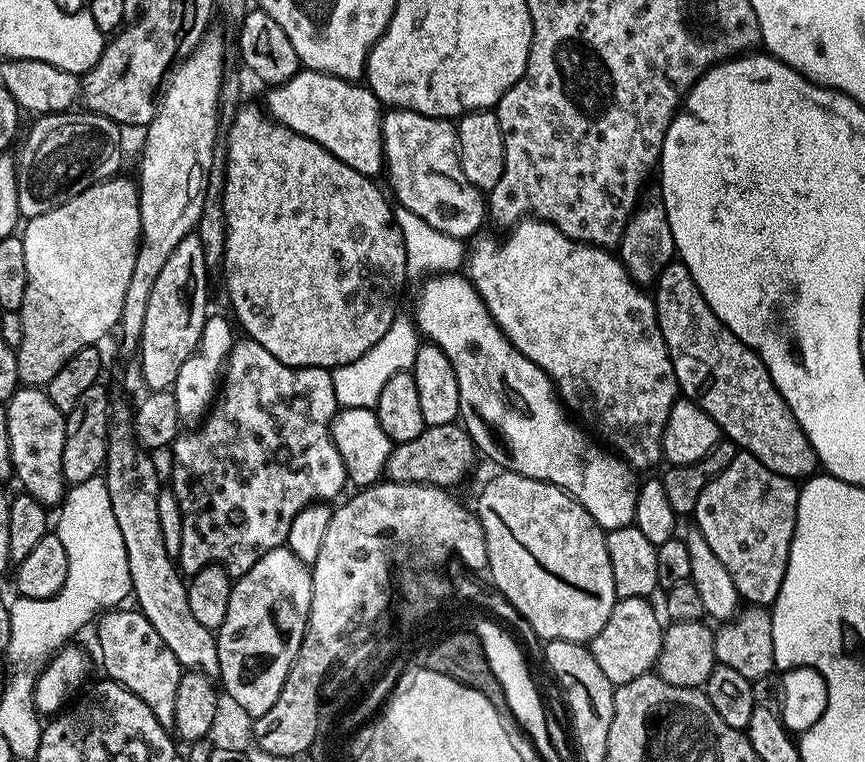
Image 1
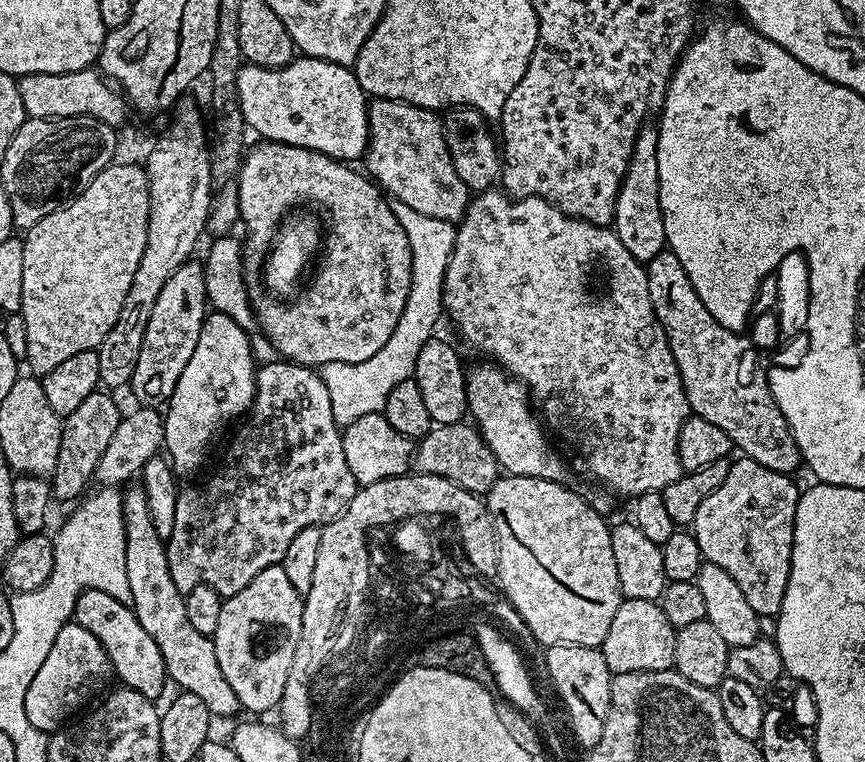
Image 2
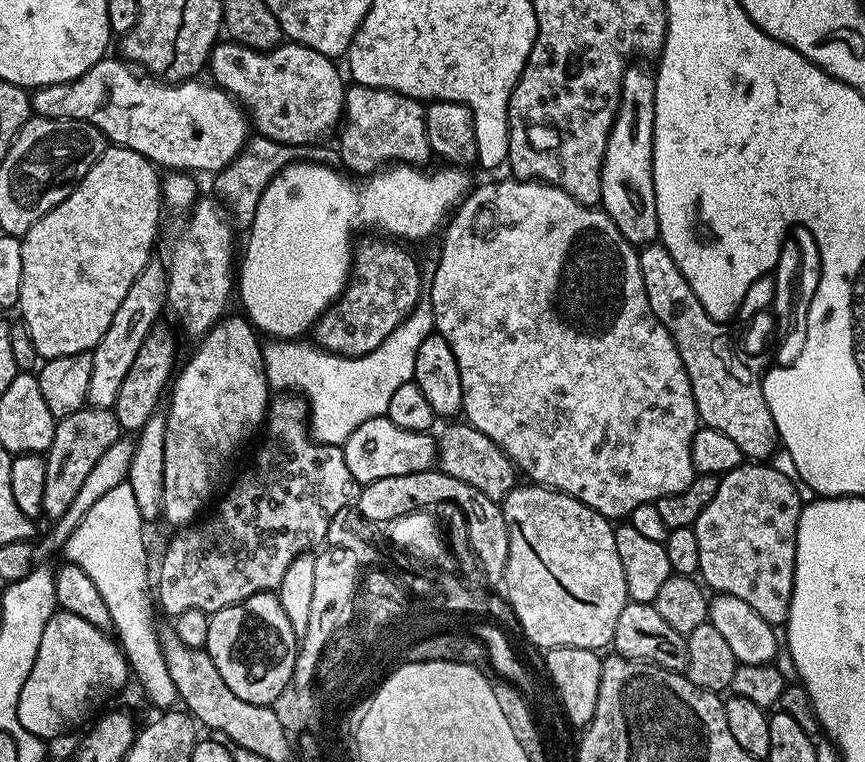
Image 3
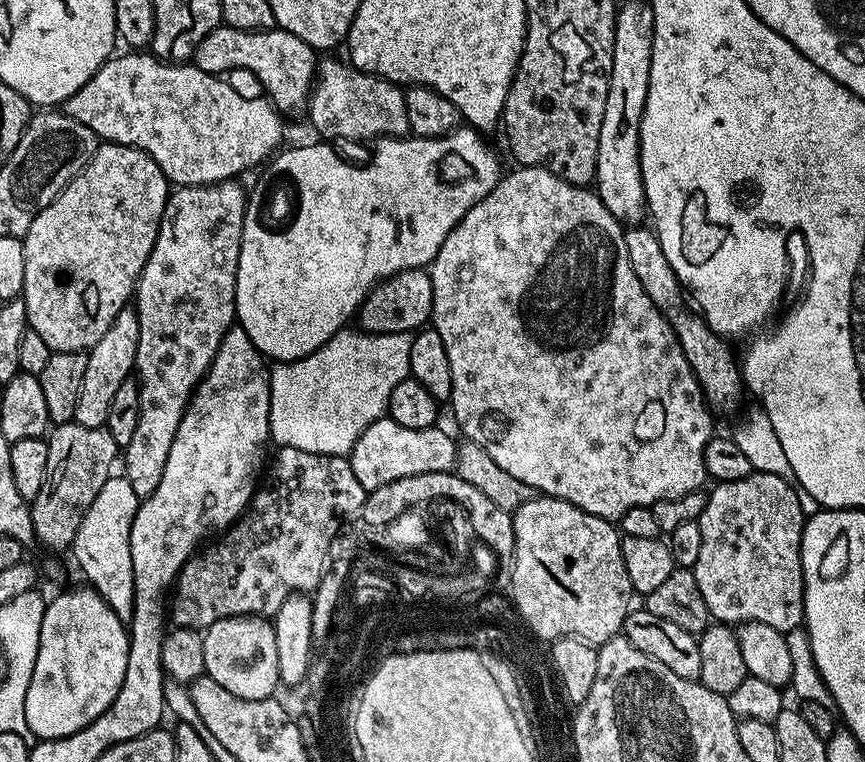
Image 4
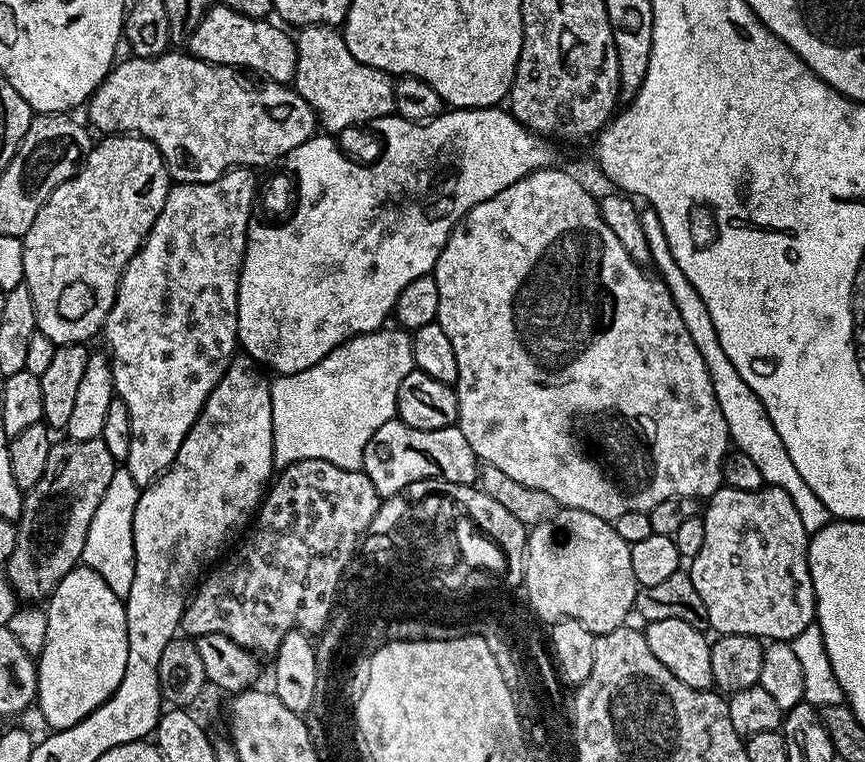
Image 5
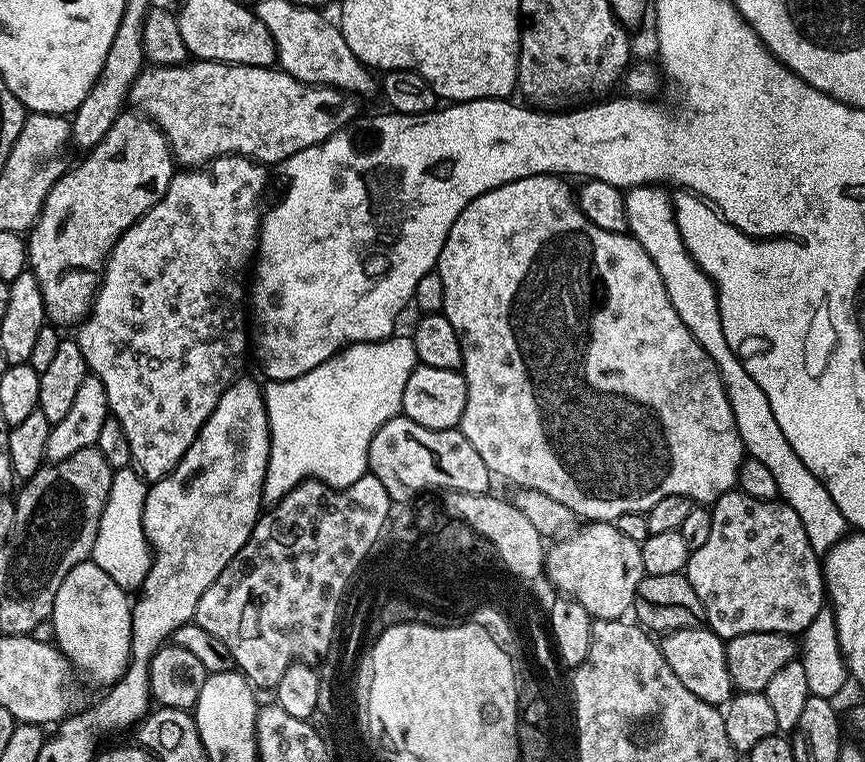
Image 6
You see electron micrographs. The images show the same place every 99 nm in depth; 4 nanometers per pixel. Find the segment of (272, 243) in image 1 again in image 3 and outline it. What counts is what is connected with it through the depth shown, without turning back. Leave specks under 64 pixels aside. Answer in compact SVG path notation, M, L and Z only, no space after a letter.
M372 238L376 240L364 240L355 245L354 255L352 258L352 274L349 279L347 286L344 288L344 293L340 295L339 300L335 304L331 304L329 308L320 315L320 319L316 321L314 325L314 333L316 332L316 337L314 337L315 343L319 347L323 348L326 352L335 352L338 356L361 356L366 354L370 350L374 350L386 337L397 328L399 324L404 321L404 319L410 315L410 313L416 309L417 304L421 303L422 300L422 288L420 292L420 268L416 265L416 260L412 256L408 256L407 247L401 246L399 243L393 242L388 238Z

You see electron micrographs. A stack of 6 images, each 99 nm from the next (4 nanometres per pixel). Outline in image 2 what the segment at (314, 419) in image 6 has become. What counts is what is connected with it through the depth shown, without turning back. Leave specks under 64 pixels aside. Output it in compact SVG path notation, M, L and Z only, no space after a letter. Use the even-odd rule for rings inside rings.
M391 201L394 218L406 230L406 238L410 238L410 258L412 259L412 285L406 306L402 310L402 318L398 318L398 326L394 326L394 334L386 341L386 346L374 354L374 358L366 358L366 362L330 362L319 369L320 377L330 390L330 406L334 412L336 423L347 426L358 418L375 412L383 413L386 398L390 398L390 390L398 386L398 382L409 379L415 373L418 354L427 340L433 339L436 323L442 320L444 307L444 279L446 266L450 262L450 254L454 250L457 225L451 220L430 218L430 214L418 214L418 210L410 210L406 202ZM235 235L215 237L211 241L212 245L208 248L208 257L203 257L204 281L206 282L206 294L208 302L213 312L221 312L226 314L226 318L234 318L234 322L238 322L238 326L242 326L242 330L246 330L248 341L250 342L250 350L252 351L253 360L260 364L270 364L277 359L278 353L270 342L270 338L266 338L266 334L260 331L260 323L256 321L256 314L253 305L248 304L248 292L250 286L244 280L244 253L245 245L235 240Z

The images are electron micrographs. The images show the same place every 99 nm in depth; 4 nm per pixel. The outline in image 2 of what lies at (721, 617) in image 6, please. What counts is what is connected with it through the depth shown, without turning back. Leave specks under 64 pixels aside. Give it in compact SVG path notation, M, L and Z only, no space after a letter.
M739 459L732 460L722 486L718 486L710 498L705 498L702 506L698 506L698 514L691 527L705 561L726 570L726 574L734 578L738 590L742 590L746 602L756 611L757 616L775 618L780 614L792 569L792 543L801 489L796 488L793 477L787 472L775 472L753 460Z

